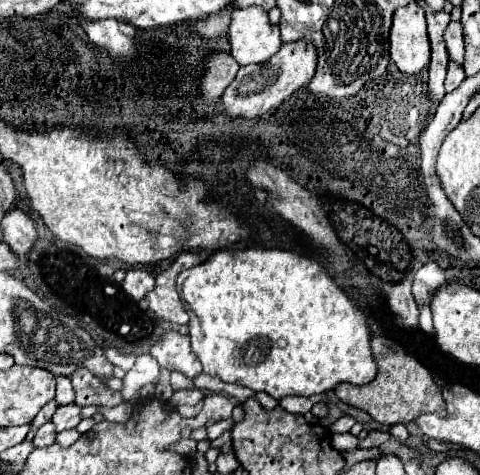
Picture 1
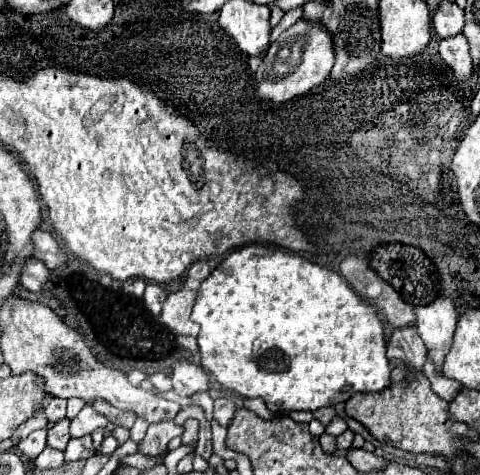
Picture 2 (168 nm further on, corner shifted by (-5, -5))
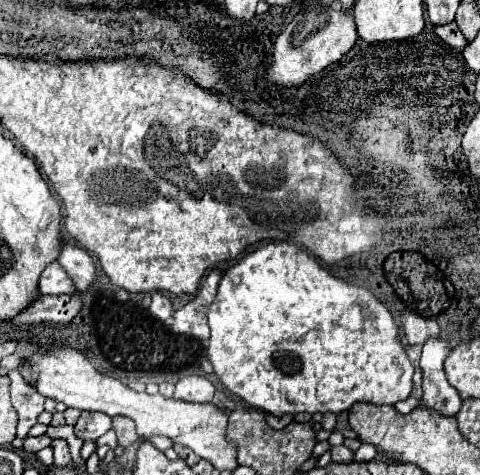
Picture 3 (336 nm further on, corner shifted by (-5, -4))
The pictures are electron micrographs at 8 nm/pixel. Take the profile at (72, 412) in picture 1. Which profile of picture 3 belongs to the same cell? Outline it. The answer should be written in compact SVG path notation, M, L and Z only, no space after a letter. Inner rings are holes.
M81 411L79 421L75 423L75 435L83 441L97 441L101 435L105 435L111 429L111 417L105 413L91 413Z

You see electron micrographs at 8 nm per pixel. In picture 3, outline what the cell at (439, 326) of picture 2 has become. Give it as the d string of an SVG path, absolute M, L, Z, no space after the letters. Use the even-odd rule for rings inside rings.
M427 339L421 355L421 371L423 371L423 407L437 411L445 417L455 417L461 407L459 393L449 385L443 361L449 353L447 339Z

